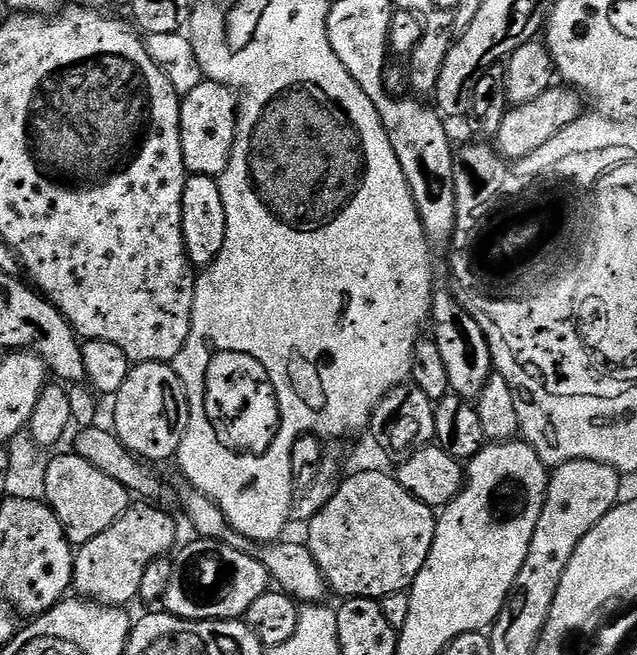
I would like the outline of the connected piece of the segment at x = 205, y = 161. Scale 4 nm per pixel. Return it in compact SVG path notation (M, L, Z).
M210 79L194 86L190 94L180 102L180 141L184 155L184 167L193 176L219 178L230 162L236 133L236 109L238 96L233 89Z

